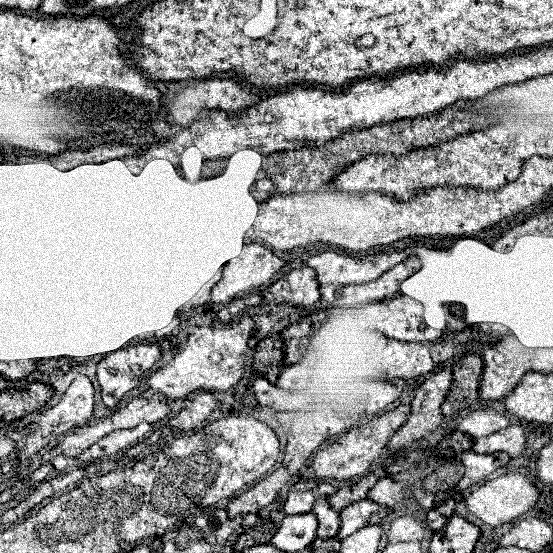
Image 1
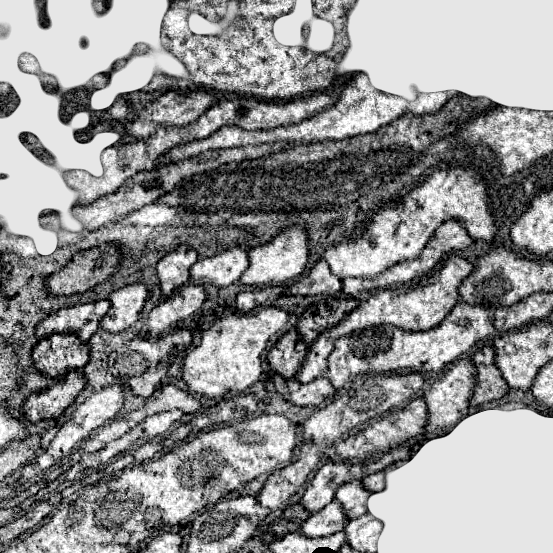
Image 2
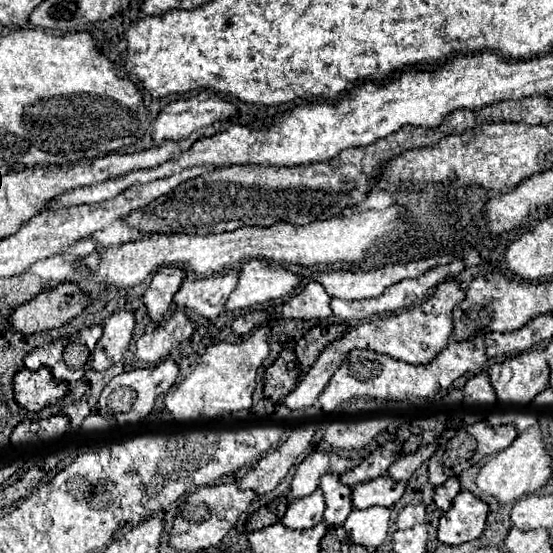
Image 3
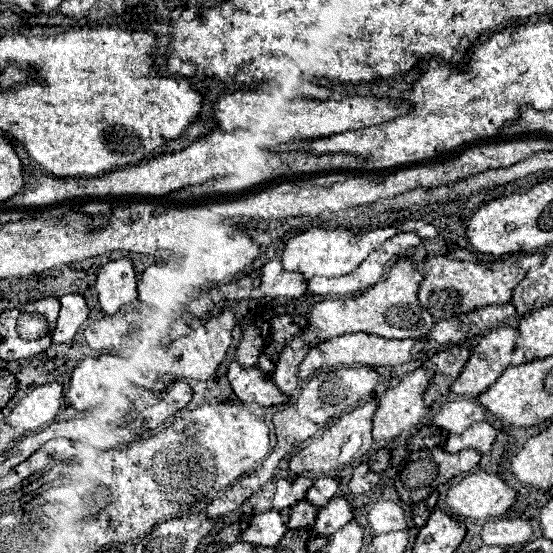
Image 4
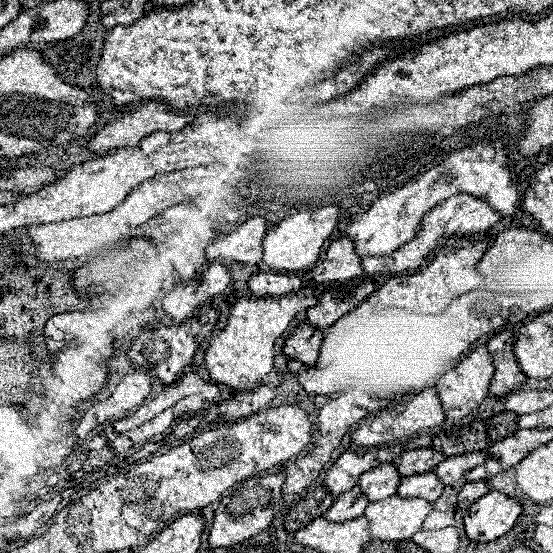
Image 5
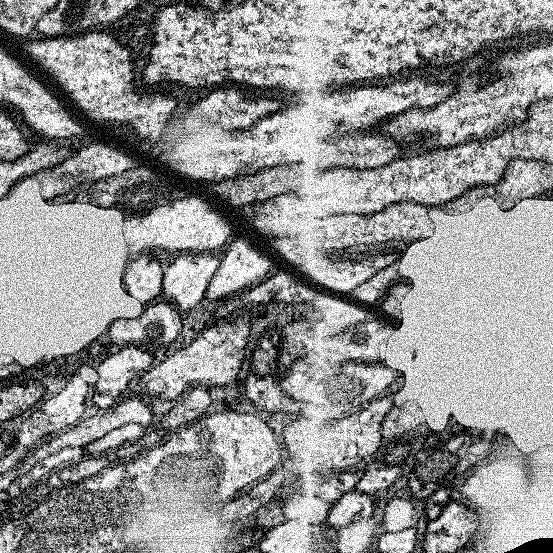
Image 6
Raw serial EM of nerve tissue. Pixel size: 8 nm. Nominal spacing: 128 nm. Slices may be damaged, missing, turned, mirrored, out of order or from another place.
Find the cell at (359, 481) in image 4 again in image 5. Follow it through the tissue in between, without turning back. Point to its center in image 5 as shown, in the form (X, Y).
(448, 472)

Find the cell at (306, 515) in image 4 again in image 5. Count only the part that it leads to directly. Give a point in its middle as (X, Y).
(377, 484)

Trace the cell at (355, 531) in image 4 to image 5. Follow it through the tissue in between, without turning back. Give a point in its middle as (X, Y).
(390, 520)

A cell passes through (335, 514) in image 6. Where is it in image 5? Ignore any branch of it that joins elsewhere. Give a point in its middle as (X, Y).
(426, 486)

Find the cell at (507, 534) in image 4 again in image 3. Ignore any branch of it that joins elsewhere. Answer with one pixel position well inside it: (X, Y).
(533, 512)

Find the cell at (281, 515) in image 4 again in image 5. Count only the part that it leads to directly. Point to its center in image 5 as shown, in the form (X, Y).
(351, 506)

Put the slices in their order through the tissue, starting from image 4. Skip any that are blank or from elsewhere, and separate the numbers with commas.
4, 6, 1, 3, 2, 5

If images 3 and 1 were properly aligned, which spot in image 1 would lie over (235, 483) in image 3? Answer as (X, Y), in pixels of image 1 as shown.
(237, 503)

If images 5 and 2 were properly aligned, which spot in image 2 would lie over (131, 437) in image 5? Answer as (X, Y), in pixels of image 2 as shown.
(126, 445)

